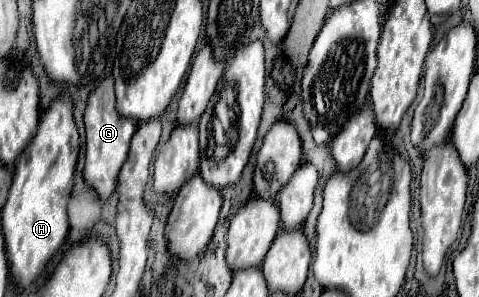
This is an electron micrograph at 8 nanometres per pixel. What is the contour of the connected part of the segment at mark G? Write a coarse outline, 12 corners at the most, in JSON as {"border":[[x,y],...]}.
{"border":[[113,78],[85,108],[85,182],[107,200],[135,120],[115,110]]}

